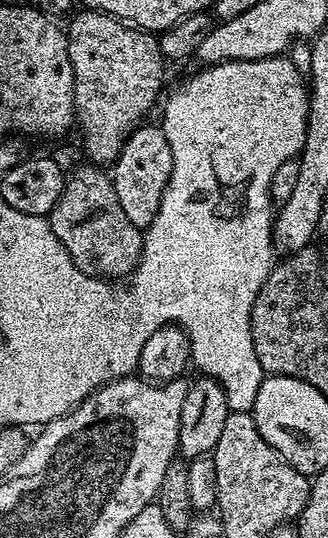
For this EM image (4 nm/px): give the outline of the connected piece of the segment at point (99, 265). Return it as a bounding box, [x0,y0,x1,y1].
[47,162,144,282]

